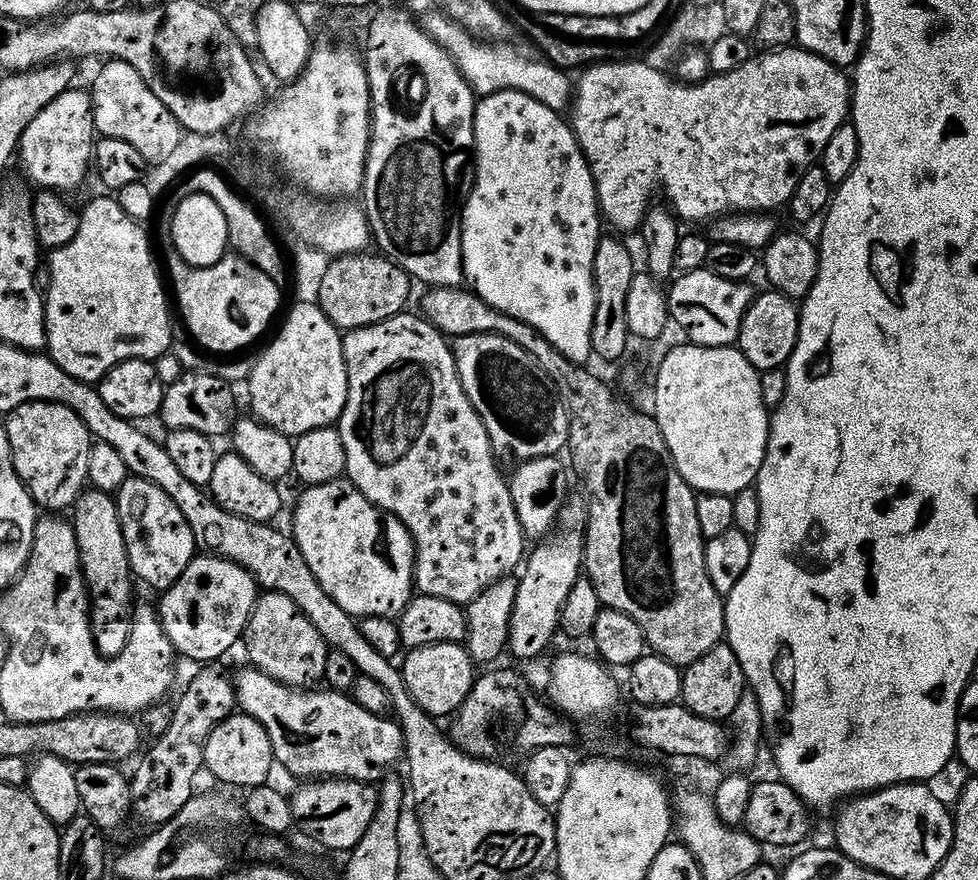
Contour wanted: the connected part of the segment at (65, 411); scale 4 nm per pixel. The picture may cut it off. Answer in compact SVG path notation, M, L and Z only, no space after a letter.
M46 401L18 406L6 416L6 424L9 449L13 453L13 470L20 476L30 495L48 496L48 492L60 484L64 468L72 466L72 456L80 452L80 444L84 444L84 434L88 431L87 426L73 409Z

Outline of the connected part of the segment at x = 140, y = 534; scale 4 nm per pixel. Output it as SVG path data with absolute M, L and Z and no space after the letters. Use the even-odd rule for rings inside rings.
M129 477L116 496L116 516L131 573L146 584L165 592L195 559L198 547L193 532L166 492L144 479Z

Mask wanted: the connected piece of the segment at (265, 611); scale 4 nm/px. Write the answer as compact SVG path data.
M280 592L263 593L264 597L255 601L252 615L242 633L244 648L248 651L247 663L256 671L264 673L279 684L304 686L312 672L312 659L322 649L318 630L298 610L290 598Z

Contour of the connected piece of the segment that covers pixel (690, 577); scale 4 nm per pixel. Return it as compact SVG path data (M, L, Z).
M675 470L672 471L672 480L668 480L668 504L662 513L662 540L666 545L666 568L672 571L672 601L665 603L656 611L656 634L650 632L652 644L656 644L653 653L676 662L679 656L688 656L696 652L698 656L715 649L725 639L724 611L722 596L708 578L704 566L705 541L700 540L701 525L694 519L694 492L688 483Z

